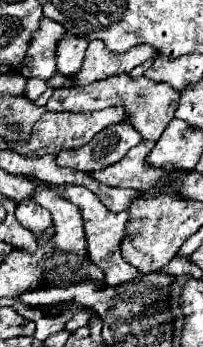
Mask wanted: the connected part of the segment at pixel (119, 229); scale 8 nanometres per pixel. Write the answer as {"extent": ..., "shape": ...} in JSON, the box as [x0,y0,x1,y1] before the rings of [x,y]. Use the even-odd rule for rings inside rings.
{"extent":[47,185,143,287],"shape":[[[47,185],[47,189],[53,189],[57,195],[61,195],[63,199],[67,199],[69,203],[79,207],[81,217],[83,217],[85,235],[87,235],[87,245],[89,245],[89,257],[99,269],[103,269],[109,287],[115,287],[115,285],[121,285],[121,283],[131,283],[131,281],[143,277],[141,271],[137,271],[133,265],[125,263],[123,257],[121,257],[121,241],[127,235],[125,227],[127,227],[127,221],[129,221],[129,211],[127,209],[119,211],[119,213],[113,213],[97,199],[95,193],[91,193],[91,191],[87,191],[85,187],[79,187],[79,185],[59,185],[59,187],[57,185]]]}

